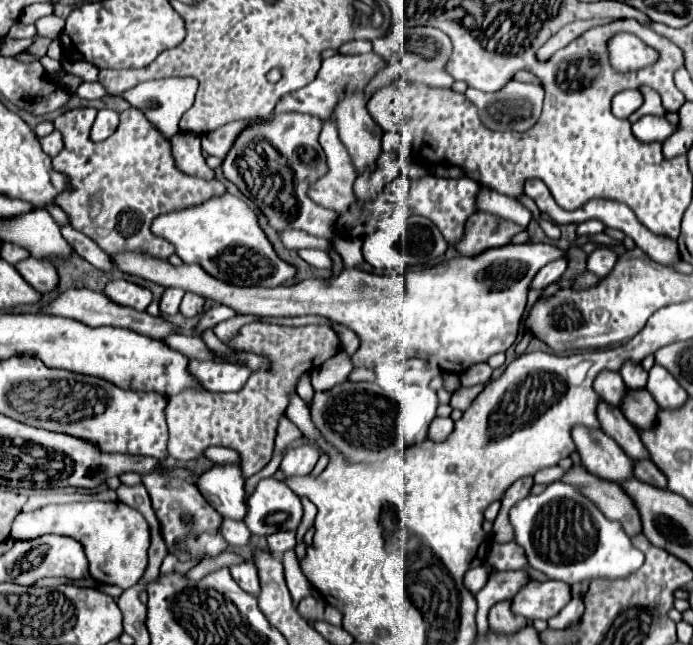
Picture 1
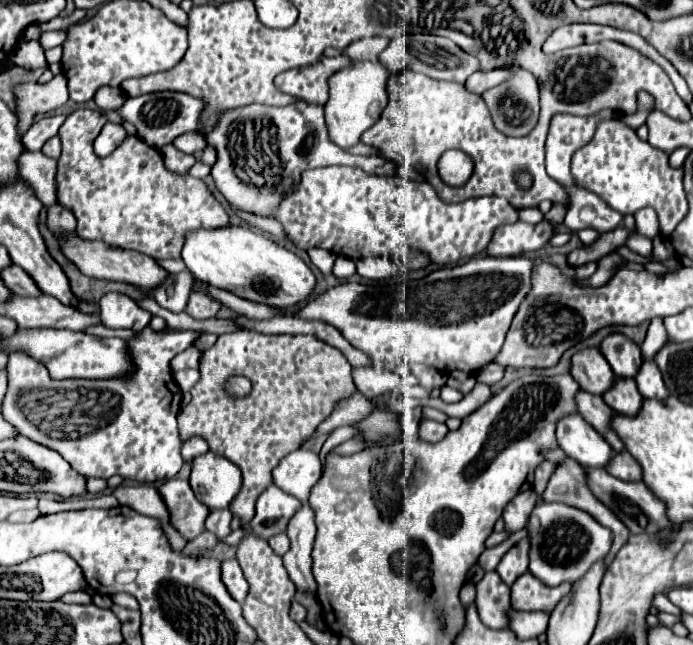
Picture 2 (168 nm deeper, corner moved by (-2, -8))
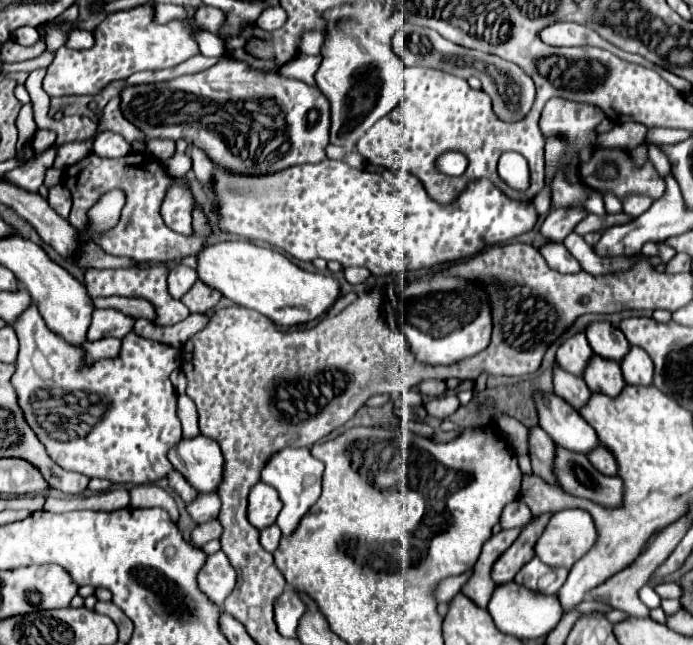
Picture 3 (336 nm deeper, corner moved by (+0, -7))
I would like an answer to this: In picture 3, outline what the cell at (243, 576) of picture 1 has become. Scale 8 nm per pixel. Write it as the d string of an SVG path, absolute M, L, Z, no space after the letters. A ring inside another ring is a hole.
M222 551L210 555L196 577L198 589L218 607L222 607L222 599L226 599L226 593L234 587L234 579L234 567L230 567L230 561Z

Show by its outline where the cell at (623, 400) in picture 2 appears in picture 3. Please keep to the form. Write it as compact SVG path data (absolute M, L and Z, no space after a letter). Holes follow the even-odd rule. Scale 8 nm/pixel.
M592 355L592 357L594 359L590 359L590 365L586 365L584 369L586 385L590 387L590 391L616 397L626 385L626 381L622 379L620 365L610 359L600 359L598 355Z

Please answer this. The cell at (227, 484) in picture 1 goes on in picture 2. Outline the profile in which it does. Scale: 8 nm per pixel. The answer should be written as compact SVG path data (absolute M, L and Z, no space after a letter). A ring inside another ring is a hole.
M214 452L198 456L192 464L190 486L196 498L210 510L228 510L242 486L242 472L236 464Z

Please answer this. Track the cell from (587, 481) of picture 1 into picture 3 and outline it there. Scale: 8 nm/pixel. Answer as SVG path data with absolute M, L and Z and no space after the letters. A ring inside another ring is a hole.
M532 427L528 431L528 453L530 453L530 463L532 463L532 471L542 477L544 481L558 485L558 481L552 475L552 461L554 461L554 441L540 429L540 427Z

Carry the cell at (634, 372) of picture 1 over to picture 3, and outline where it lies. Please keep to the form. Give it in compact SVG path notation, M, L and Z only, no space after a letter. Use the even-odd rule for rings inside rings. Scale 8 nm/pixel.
M594 321L586 327L584 333L592 351L604 359L620 361L630 349L630 343L624 339L624 333L608 321Z

